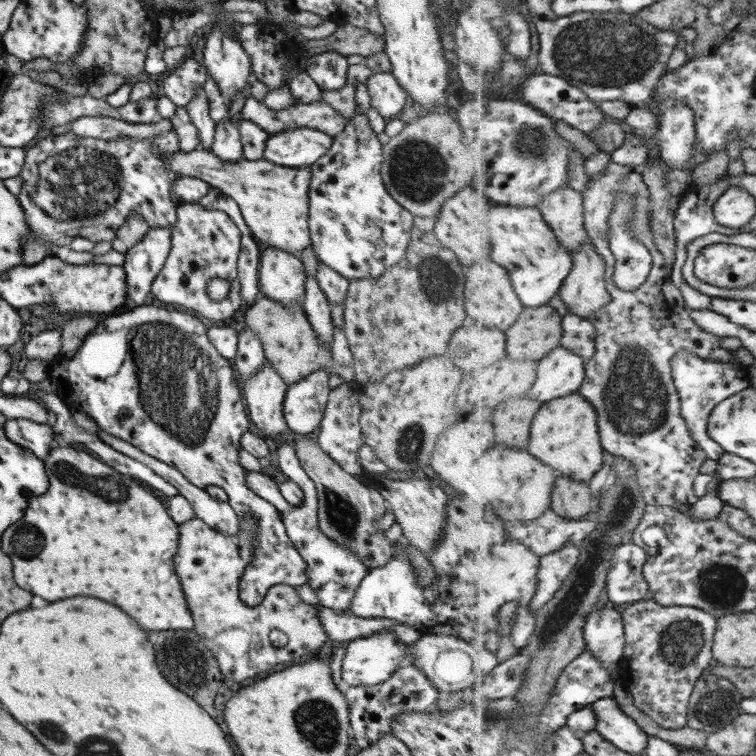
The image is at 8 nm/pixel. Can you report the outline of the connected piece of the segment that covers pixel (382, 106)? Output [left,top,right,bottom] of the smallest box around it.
[364,72,409,118]

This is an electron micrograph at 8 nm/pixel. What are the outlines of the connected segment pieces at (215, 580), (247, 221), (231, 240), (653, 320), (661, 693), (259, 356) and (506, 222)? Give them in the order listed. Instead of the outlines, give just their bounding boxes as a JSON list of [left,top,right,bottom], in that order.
[[173,514,329,682],[164,149,310,255],[150,202,241,325],[578,163,739,512],[619,598,718,729],[232,324,264,386],[490,204,574,308]]

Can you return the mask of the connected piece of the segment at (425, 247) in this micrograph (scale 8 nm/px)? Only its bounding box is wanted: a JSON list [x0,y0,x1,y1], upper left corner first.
[342,228,464,385]

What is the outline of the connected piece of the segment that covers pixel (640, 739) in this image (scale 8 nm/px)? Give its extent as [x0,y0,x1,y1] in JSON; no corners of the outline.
[592,697,651,754]

